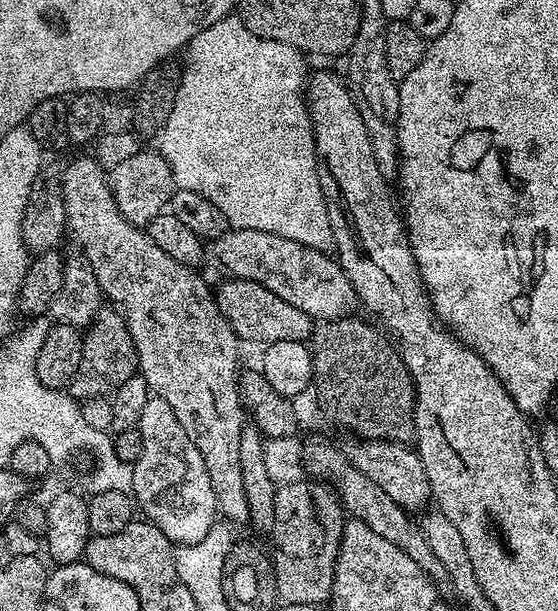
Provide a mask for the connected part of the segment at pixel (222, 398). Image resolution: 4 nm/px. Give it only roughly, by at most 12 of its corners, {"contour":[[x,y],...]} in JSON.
{"contour":[[61,166],[69,236],[138,373],[196,443],[221,516],[240,479],[238,336],[195,270]]}

